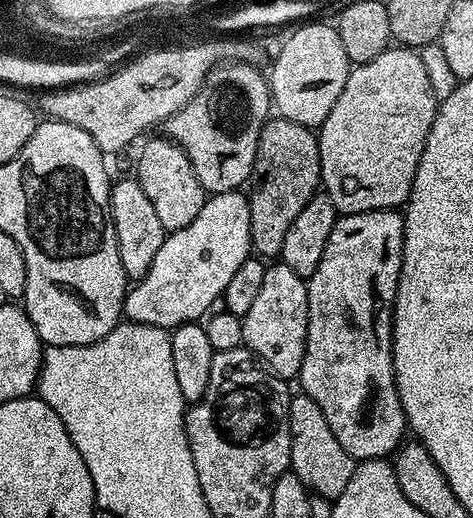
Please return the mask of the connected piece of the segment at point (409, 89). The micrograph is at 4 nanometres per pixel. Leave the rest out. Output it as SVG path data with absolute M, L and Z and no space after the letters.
M408 47L387 48L375 59L350 68L347 83L343 83L343 92L339 94L339 99L335 99L331 115L327 115L316 134L323 193L331 199L338 214L397 209L408 202L438 104L439 98L435 91L431 91L431 79L427 79L420 52Z

